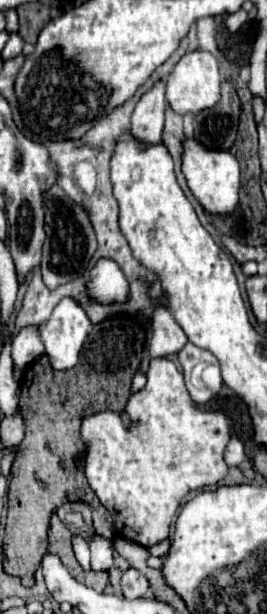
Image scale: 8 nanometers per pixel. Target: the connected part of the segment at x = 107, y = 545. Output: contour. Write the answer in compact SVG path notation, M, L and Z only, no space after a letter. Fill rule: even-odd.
M89 536L89 546L91 546L91 568L95 572L109 570L113 566L113 556L115 556L115 538L103 538L103 536Z

